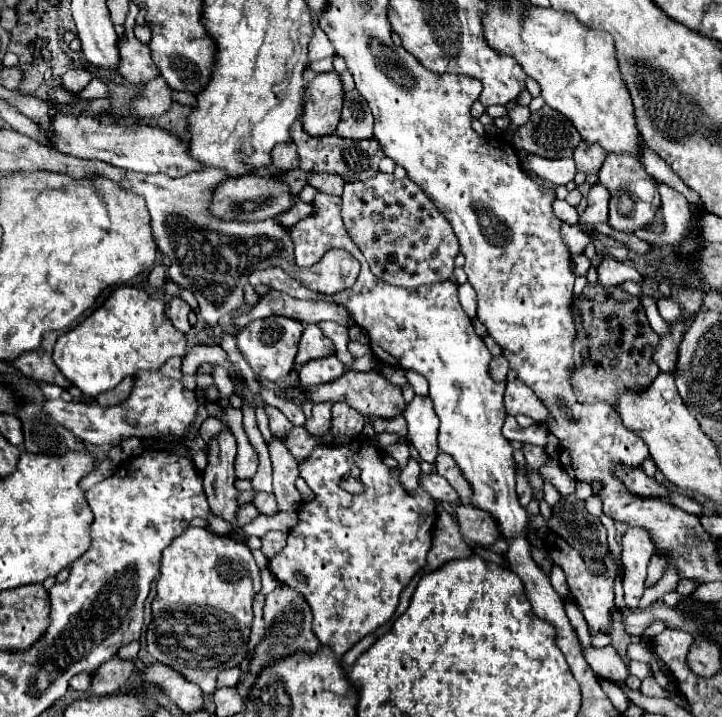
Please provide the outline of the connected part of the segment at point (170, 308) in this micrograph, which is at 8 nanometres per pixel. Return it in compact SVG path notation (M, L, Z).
M171 298L171 300L165 302L165 316L181 332L189 332L191 330L191 324L189 324L189 318L187 318L189 312L191 312L191 306L181 298Z

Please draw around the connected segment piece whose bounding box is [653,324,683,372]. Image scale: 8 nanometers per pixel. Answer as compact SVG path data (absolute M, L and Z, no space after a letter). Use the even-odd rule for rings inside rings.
M671 324L673 336L661 336L661 342L653 354L653 360L661 368L661 372L673 372L677 362L677 348L683 334L683 324Z

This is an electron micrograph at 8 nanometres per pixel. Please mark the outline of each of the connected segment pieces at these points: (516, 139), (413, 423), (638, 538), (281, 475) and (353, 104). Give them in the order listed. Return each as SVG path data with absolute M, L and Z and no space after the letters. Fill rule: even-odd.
M543 106L513 134L513 146L543 158L569 158L581 142L575 126L557 110Z
M415 396L403 410L403 416L409 426L409 442L419 450L425 462L435 464L439 418L433 414L433 402L429 402L429 396Z
M629 526L623 542L621 542L621 562L625 566L623 590L627 608L639 608L639 600L643 596L643 582L647 578L647 564L653 556L653 542L649 542L649 534L641 530L641 526Z
M271 436L267 446L273 462L273 494L277 498L277 506L279 510L297 510L303 502L295 486L295 480L299 478L299 464L287 452L287 446L281 438Z
M357 90L345 92L343 116L337 126L337 136L351 140L373 138L373 114Z

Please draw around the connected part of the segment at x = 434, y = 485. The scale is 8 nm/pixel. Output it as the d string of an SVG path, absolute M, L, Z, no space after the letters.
M431 472L431 474L419 474L419 486L425 488L433 500L439 502L455 502L459 500L457 492L449 486L449 482L445 478L441 478L439 474Z

